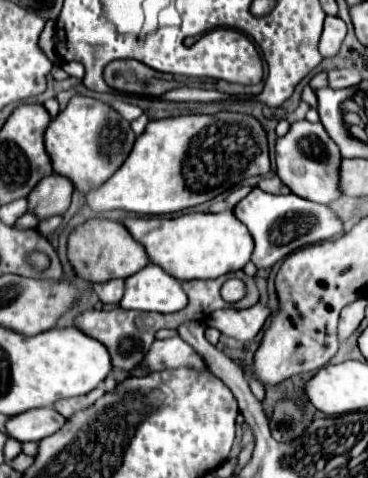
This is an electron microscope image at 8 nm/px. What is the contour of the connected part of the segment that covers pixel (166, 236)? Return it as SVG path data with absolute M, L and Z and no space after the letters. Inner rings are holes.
M241 185L233 188L226 202L229 206L224 213L186 213L174 219L166 217L138 217L138 219L126 219L124 225L130 231L130 235L140 241L150 257L150 263L160 265L166 273L174 275L180 281L190 281L190 279L216 279L220 275L226 275L230 271L240 271L252 257L254 241L244 223L240 223L234 217L234 207L252 190L252 187Z

